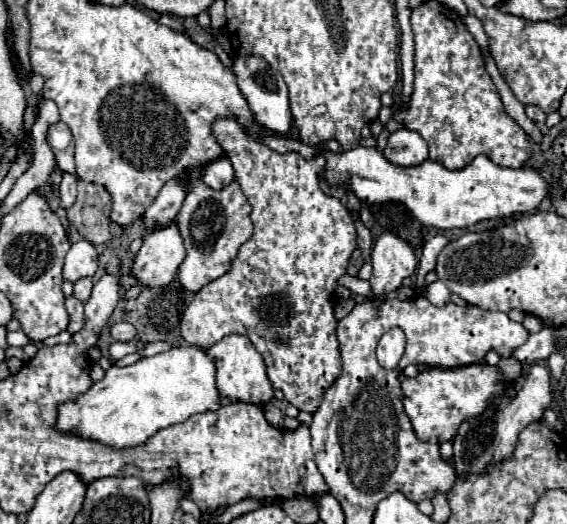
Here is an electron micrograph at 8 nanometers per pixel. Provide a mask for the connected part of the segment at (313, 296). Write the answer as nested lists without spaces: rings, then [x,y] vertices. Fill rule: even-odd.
[[[217,117],[213,123],[211,123],[211,131],[213,131],[213,137],[217,139],[217,143],[221,145],[225,157],[231,161],[233,169],[235,169],[235,179],[239,181],[245,197],[249,199],[249,203],[253,205],[253,213],[251,213],[251,221],[255,225],[255,231],[253,231],[253,237],[239,249],[239,255],[237,259],[233,261],[231,265],[231,271],[225,273],[223,277],[215,279],[211,285],[205,285],[191,301],[191,305],[185,309],[183,317],[181,317],[181,335],[183,339],[189,343],[189,345],[195,345],[195,347],[201,347],[201,349],[209,349],[211,345],[215,345],[219,339],[223,339],[225,335],[231,335],[231,333],[239,333],[239,335],[245,335],[251,339],[251,343],[255,345],[255,349],[263,355],[265,359],[265,365],[267,365],[267,377],[271,381],[273,387],[281,389],[285,399],[295,405],[299,411],[309,411],[309,413],[315,413],[315,409],[319,407],[319,401],[323,397],[323,393],[331,387],[331,383],[339,377],[341,373],[341,355],[339,355],[339,343],[337,343],[337,337],[335,337],[335,327],[337,327],[337,321],[333,317],[333,293],[337,289],[337,279],[341,275],[345,275],[347,271],[347,265],[349,265],[349,259],[351,259],[351,253],[357,249],[357,233],[355,233],[355,223],[353,223],[353,217],[351,213],[347,211],[347,207],[335,199],[335,197],[327,197],[321,189],[319,189],[319,175],[325,171],[325,157],[319,155],[319,157],[313,157],[311,161],[303,159],[299,153],[291,151],[291,153],[275,153],[271,151],[267,145],[263,145],[261,141],[255,141],[243,127],[241,123],[235,119],[235,117]],[[273,311],[285,311],[285,317],[279,317],[279,313],[273,313]]]

